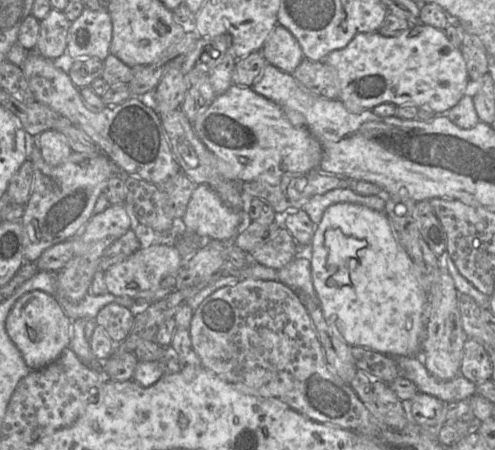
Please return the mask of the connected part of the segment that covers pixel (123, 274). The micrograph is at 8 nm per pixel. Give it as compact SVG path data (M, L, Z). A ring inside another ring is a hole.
M155 242L152 245L143 245L135 253L110 266L104 272L107 290L115 296L129 297L135 301L150 299L161 281L170 275L177 274L184 261L180 251L171 242Z

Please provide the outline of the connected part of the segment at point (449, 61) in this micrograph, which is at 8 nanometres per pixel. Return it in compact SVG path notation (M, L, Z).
M412 25L398 36L385 37L378 32L359 33L349 44L331 52L325 61L336 73L338 99L353 113L372 110L382 103L396 106L413 105L426 108L436 115L446 114L466 94L469 77L460 48L455 47L443 30L431 25Z

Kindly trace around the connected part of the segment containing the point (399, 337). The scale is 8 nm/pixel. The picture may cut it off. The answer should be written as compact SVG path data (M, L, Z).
M345 202L329 206L315 227L310 255L313 287L323 316L336 335L351 347L364 347L390 356L421 356L427 293L420 285L410 257L393 236L384 212Z

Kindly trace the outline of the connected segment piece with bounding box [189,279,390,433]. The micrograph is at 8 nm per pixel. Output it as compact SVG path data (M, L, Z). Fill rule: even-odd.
M240 279L234 286L218 289L193 311L189 332L192 349L203 367L244 392L264 399L280 400L314 422L346 431L377 433L379 429L390 429L379 422L350 385L331 370L310 315L298 295L281 282Z

